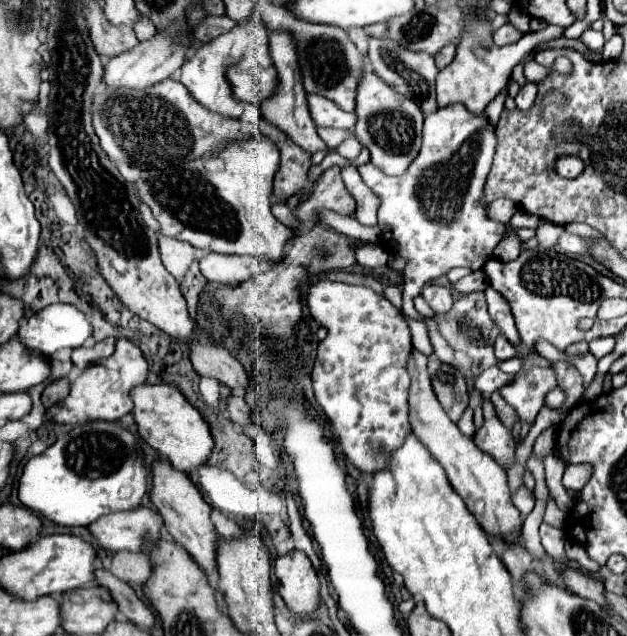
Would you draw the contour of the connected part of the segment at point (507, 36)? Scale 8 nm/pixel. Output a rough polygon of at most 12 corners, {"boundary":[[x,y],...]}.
{"boundary":[[511,23],[501,25],[493,39],[497,45],[517,43],[523,33]]}

